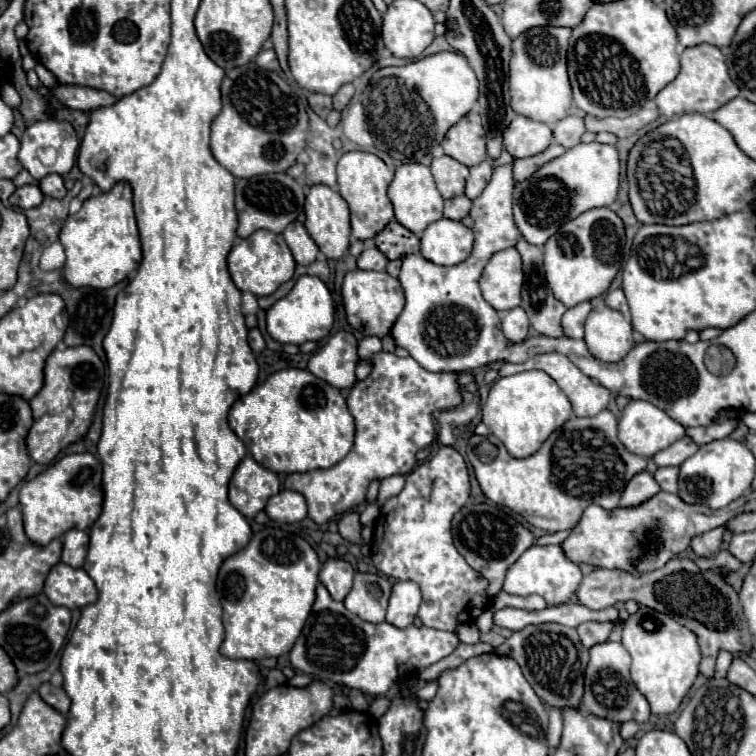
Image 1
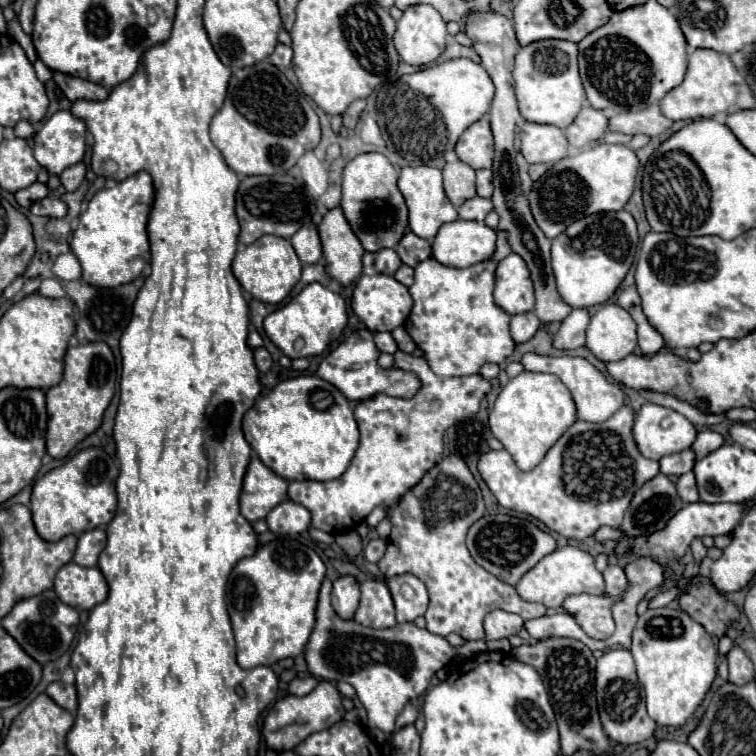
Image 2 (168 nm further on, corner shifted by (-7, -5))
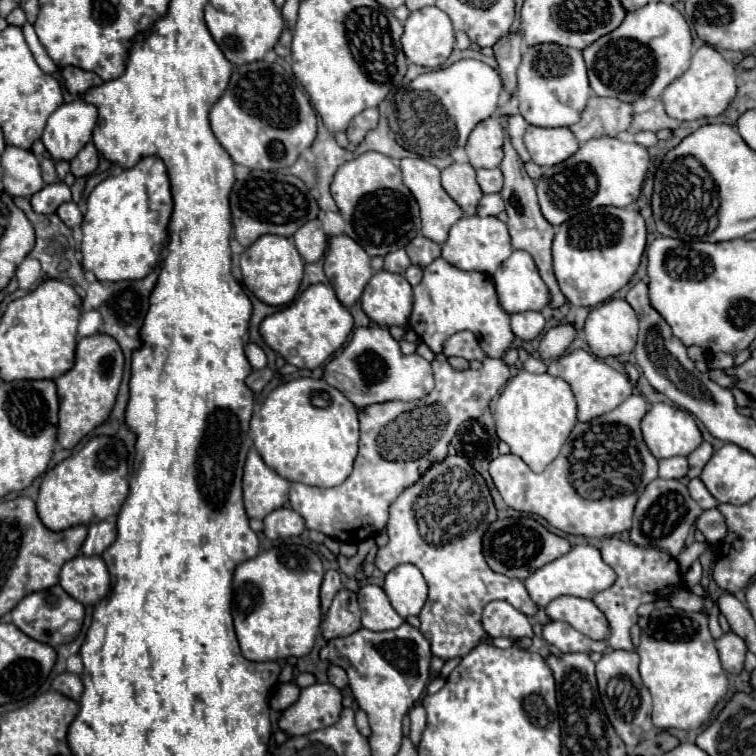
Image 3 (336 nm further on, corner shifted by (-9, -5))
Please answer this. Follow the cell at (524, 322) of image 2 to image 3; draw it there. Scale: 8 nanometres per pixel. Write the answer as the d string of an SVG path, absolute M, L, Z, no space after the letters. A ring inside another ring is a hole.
M521 312L511 316L511 330L523 342L535 340L541 334L543 326L545 326L545 318L541 316L541 312Z

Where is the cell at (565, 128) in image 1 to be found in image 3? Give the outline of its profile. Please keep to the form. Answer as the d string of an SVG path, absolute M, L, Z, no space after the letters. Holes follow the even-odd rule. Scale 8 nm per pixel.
M591 96L581 120L571 126L575 138L583 144L597 136L617 136L631 124L631 104L615 98Z

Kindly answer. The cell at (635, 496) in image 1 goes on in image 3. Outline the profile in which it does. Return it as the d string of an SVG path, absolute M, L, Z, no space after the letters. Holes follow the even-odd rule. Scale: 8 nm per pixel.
M655 478L639 496L639 502L633 514L633 526L629 530L629 538L637 546L661 548L661 550L667 550L671 556L677 556L683 550L685 538L701 512L703 510L689 496L685 482Z

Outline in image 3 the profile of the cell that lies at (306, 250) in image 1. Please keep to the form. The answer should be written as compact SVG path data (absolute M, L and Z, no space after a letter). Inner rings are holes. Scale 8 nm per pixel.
M319 220L305 222L295 232L293 240L295 240L295 246L305 262L317 262L323 256L325 246L327 246L327 236L325 236Z

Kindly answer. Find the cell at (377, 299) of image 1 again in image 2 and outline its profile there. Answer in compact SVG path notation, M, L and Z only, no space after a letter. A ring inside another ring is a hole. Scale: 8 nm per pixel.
M375 274L375 276L361 276L359 282L355 284L353 290L353 312L359 316L359 320L365 322L365 326L371 332L385 332L385 330L395 330L397 326L403 326L411 306L413 306L413 298L407 290L407 286L403 286L401 282L397 282L393 276L385 276L385 274Z

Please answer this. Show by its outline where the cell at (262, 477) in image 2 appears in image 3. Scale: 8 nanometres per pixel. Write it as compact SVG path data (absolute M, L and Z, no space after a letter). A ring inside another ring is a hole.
M255 448L249 450L243 474L243 502L249 518L265 518L269 512L285 506L289 482L273 472Z

